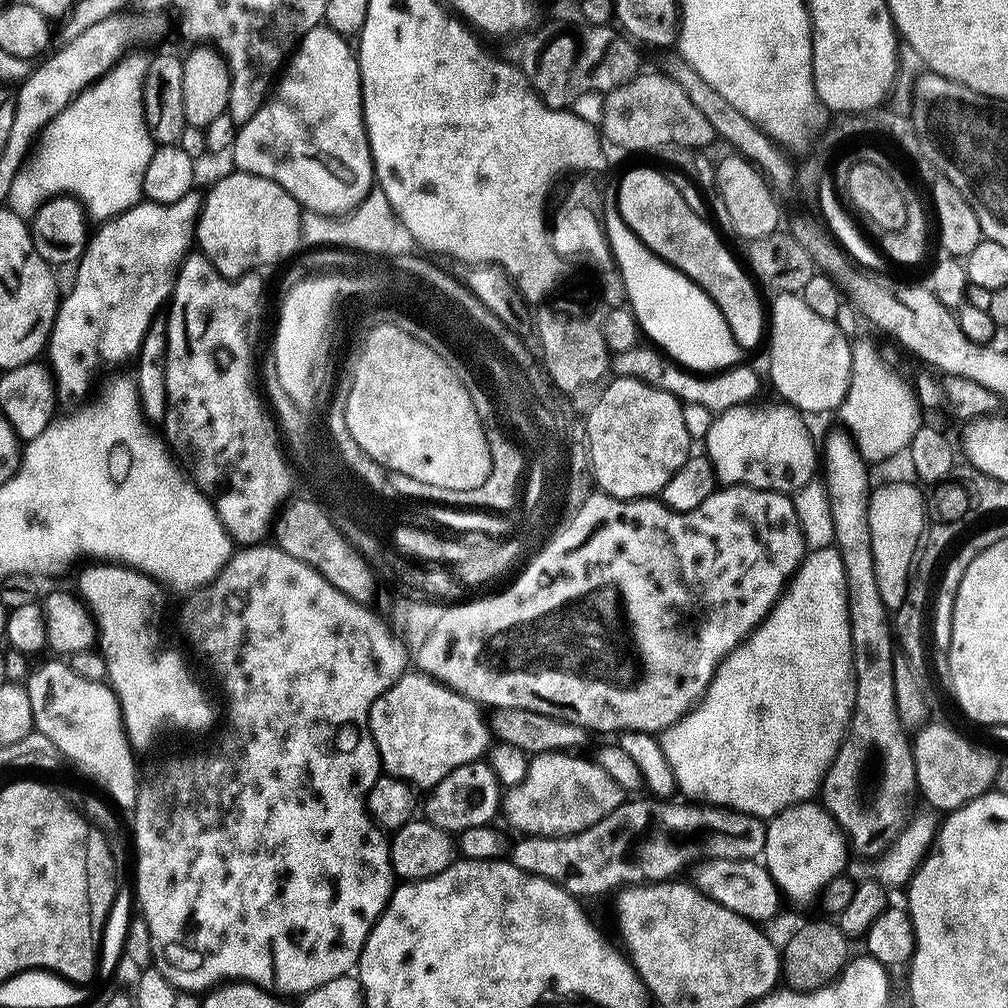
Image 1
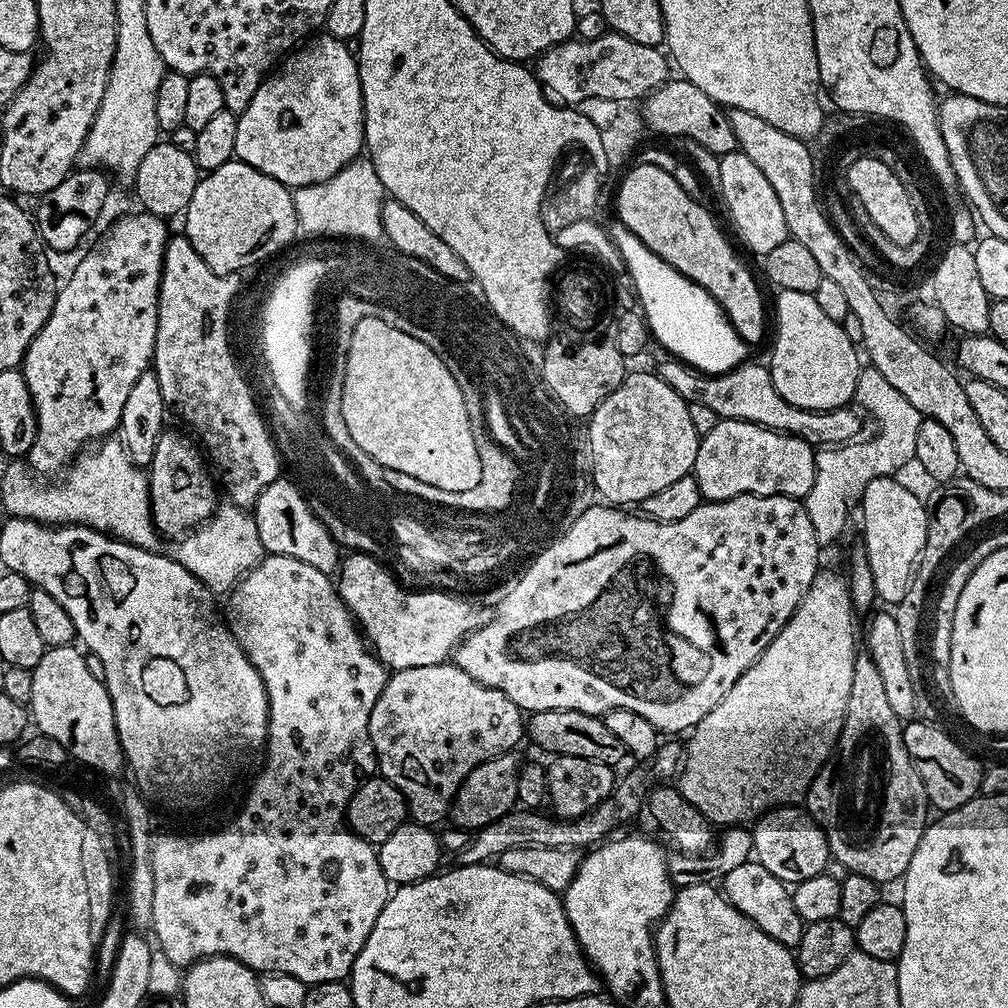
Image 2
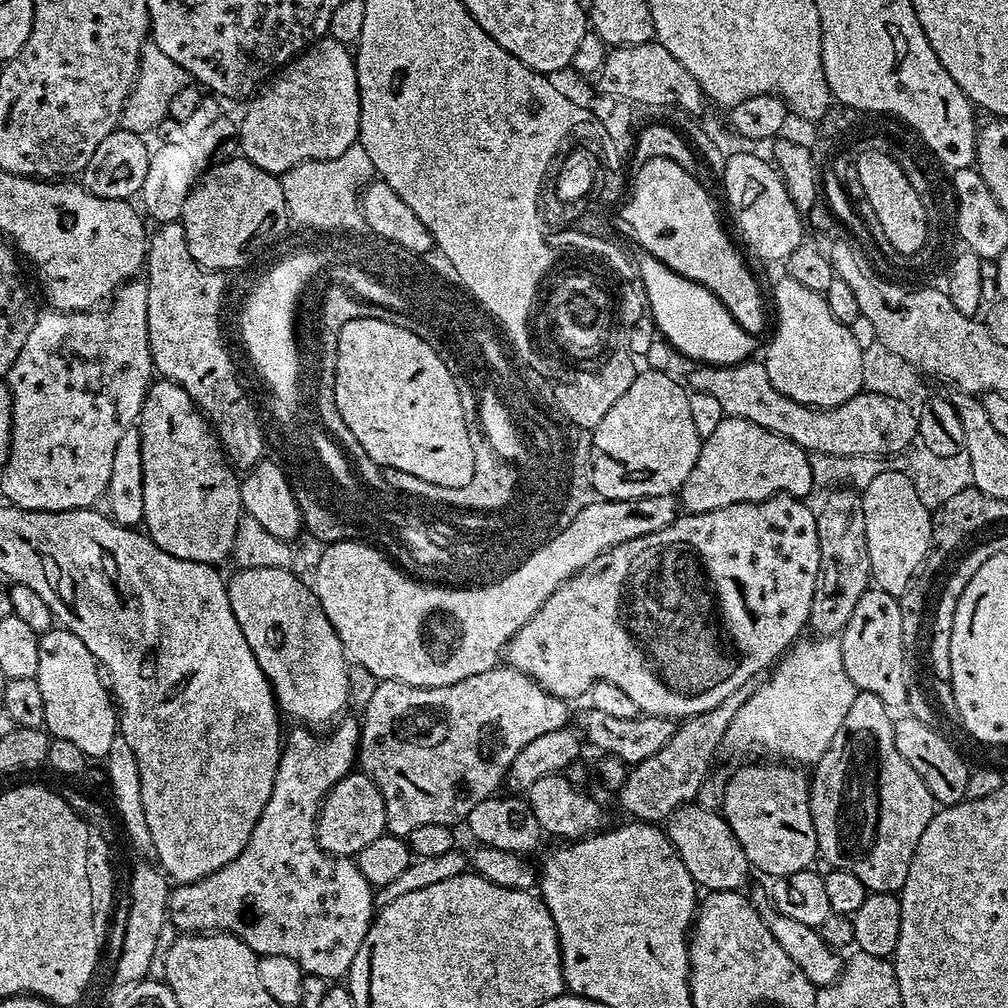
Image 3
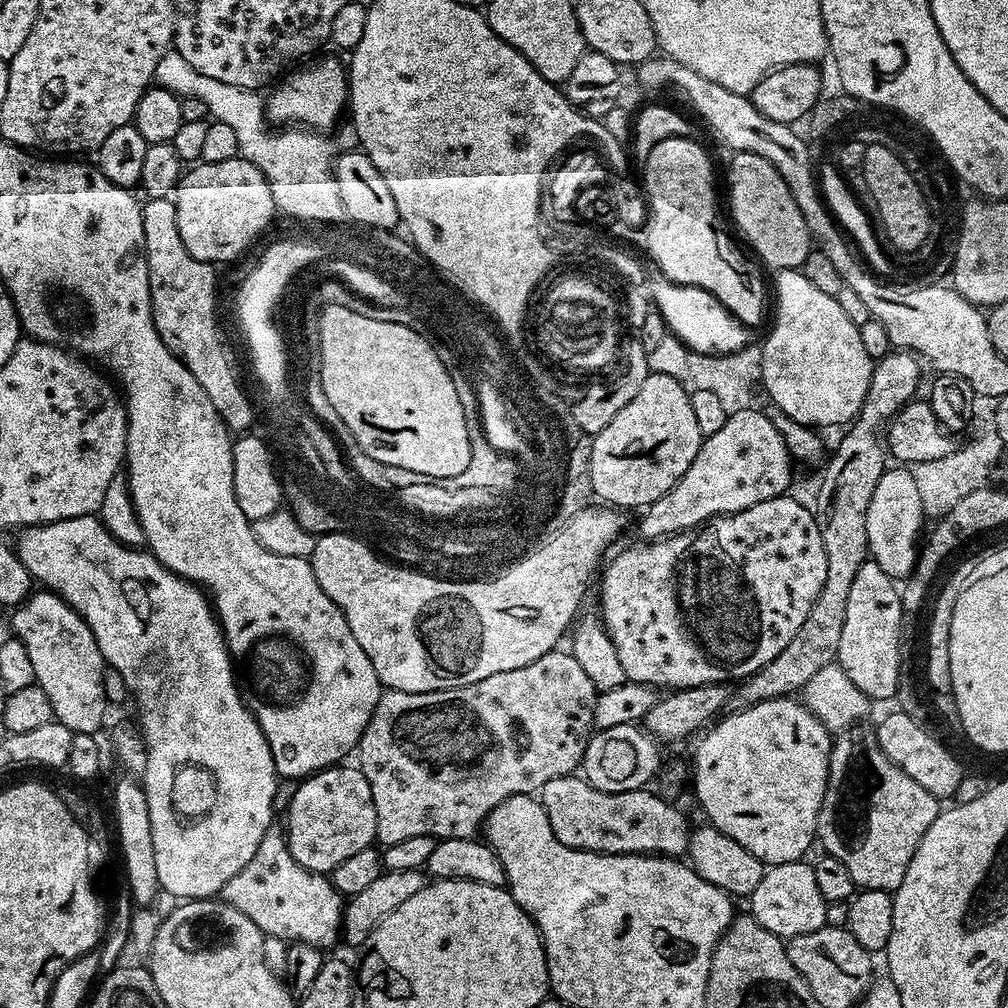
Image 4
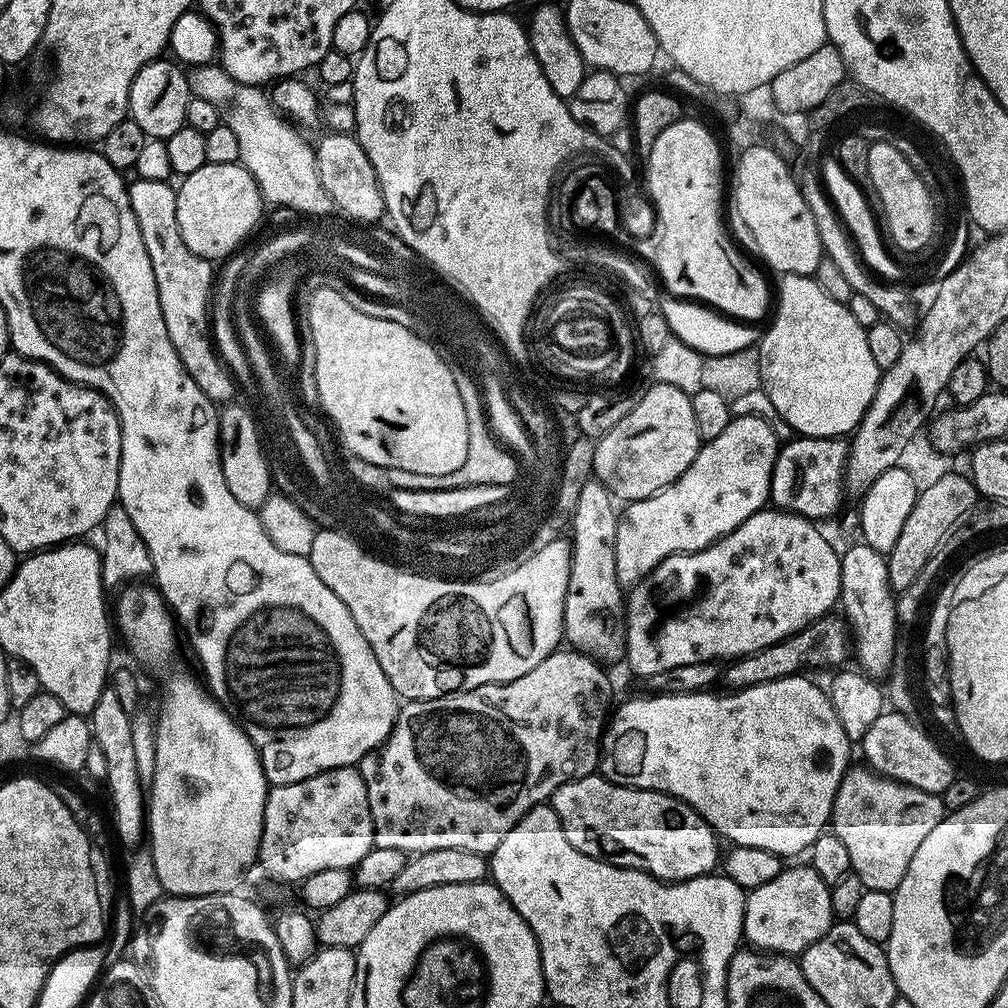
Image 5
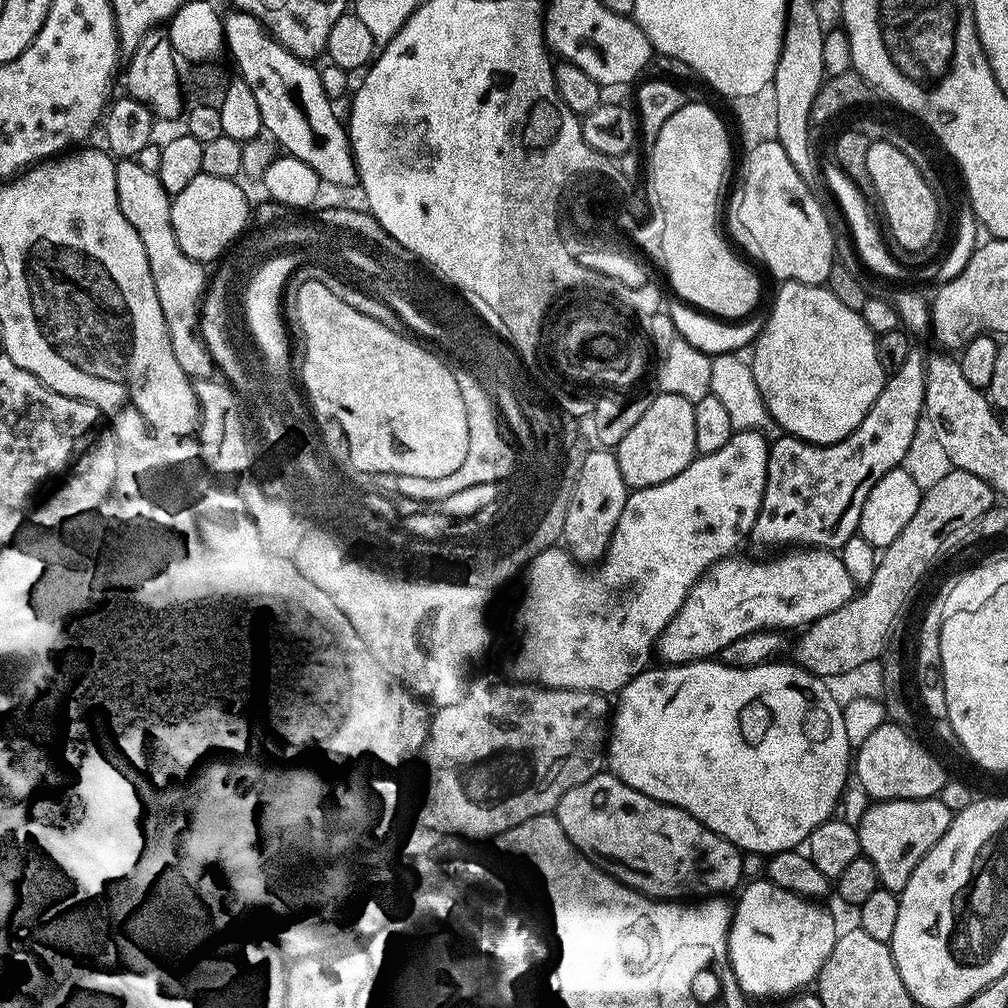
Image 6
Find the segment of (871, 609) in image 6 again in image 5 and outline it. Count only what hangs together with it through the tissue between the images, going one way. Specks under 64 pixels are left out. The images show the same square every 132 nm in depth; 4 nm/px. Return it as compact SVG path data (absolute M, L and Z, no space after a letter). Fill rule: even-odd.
M944 472L937 481L926 490L917 491L914 510L906 518L902 526L902 534L898 534L898 542L886 554L888 562L888 577L892 583L893 593L905 592L922 572L926 562L939 547L943 538L956 525L958 518L962 518L978 504L976 485L967 475L959 476L956 472ZM829 614L793 636L774 642L774 646L766 646L754 654L746 654L731 661L722 672L722 684L725 684L723 687L737 692L750 686L762 686L762 682L778 682L778 678L795 676L808 670L804 668L839 669L843 665L840 663L850 656L850 629L847 623L837 616Z

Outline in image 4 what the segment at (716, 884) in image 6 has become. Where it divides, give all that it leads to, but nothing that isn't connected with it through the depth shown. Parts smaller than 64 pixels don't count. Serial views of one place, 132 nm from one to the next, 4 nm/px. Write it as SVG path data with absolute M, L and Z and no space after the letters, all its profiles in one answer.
M573 774L570 776L559 776L558 778L550 778L550 782L546 782L546 786L542 786L538 793L540 804L546 810L546 818L550 818L550 830L554 830L554 834L558 838L558 842L562 842L571 848L577 848L583 852L604 852L605 854L630 854L631 852L638 852L641 854L655 854L657 856L670 856L673 858L680 858L687 853L688 838L690 835L690 823L671 804L668 800L663 800L660 796L655 796L654 793L648 792L644 788L635 788L632 792L603 792L594 786L590 786L588 781L581 778L579 775Z

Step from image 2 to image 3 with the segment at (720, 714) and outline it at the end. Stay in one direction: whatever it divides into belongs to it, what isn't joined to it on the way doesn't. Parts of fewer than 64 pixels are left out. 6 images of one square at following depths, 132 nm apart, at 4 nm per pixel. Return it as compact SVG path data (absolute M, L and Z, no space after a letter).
M821 635L816 640L801 639L792 645L778 663L771 669L768 681L757 683L754 694L742 702L738 714L724 735L723 747L732 752L757 752L760 756L777 756L777 761L791 762L796 766L815 766L826 754L834 734L838 734L838 726L846 718L851 704L857 694L854 682L850 682L850 674L846 674L846 666L842 662L842 650L839 639Z

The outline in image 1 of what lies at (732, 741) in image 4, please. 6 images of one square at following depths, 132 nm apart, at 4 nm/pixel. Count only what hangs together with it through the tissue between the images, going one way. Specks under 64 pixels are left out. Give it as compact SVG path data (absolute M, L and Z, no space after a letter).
M816 802L795 804L767 821L766 846L762 863L772 875L772 881L785 897L798 903L815 901L824 887L845 871L850 844L844 829L837 824L827 808Z

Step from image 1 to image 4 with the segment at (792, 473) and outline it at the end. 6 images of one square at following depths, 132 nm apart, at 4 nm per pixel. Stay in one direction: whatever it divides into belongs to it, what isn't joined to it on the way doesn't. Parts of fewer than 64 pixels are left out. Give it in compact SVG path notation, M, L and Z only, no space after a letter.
M749 406L729 415L728 421L718 430L718 434L703 437L694 462L682 474L682 478L662 498L649 504L640 520L640 532L645 541L672 536L676 532L685 532L698 528L715 516L726 516L729 512L741 512L758 502L766 502L775 496L783 496L789 491L788 483L792 480L794 461L786 450L786 442L778 430L774 430L774 422L770 422L767 411Z

